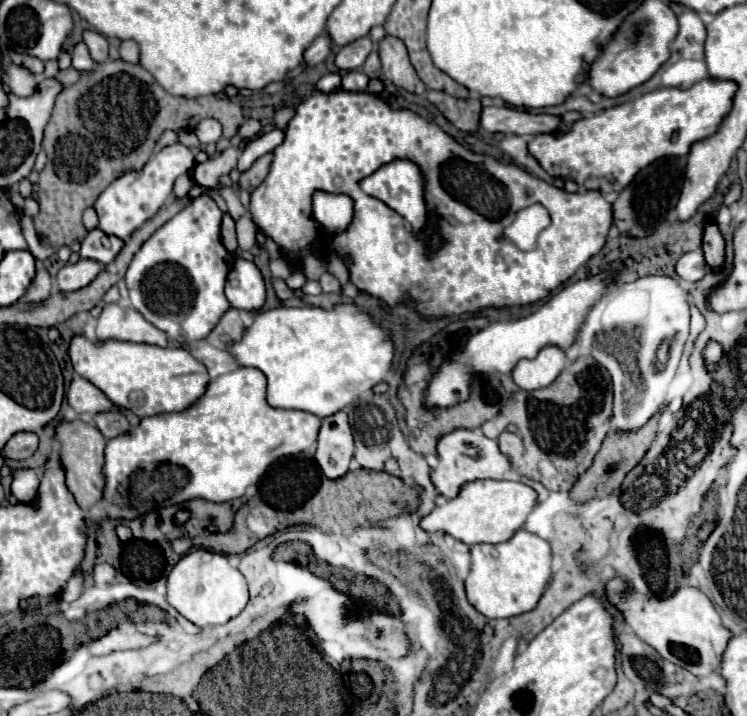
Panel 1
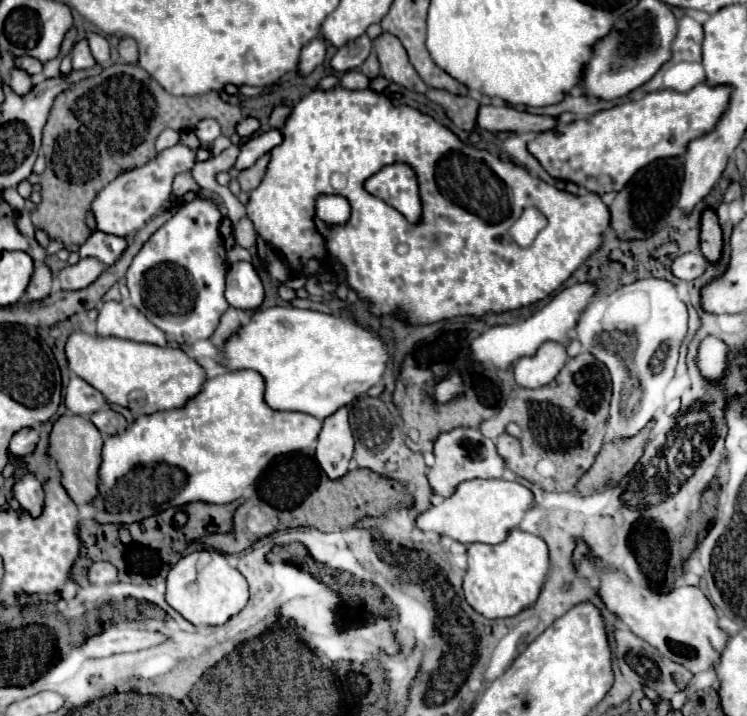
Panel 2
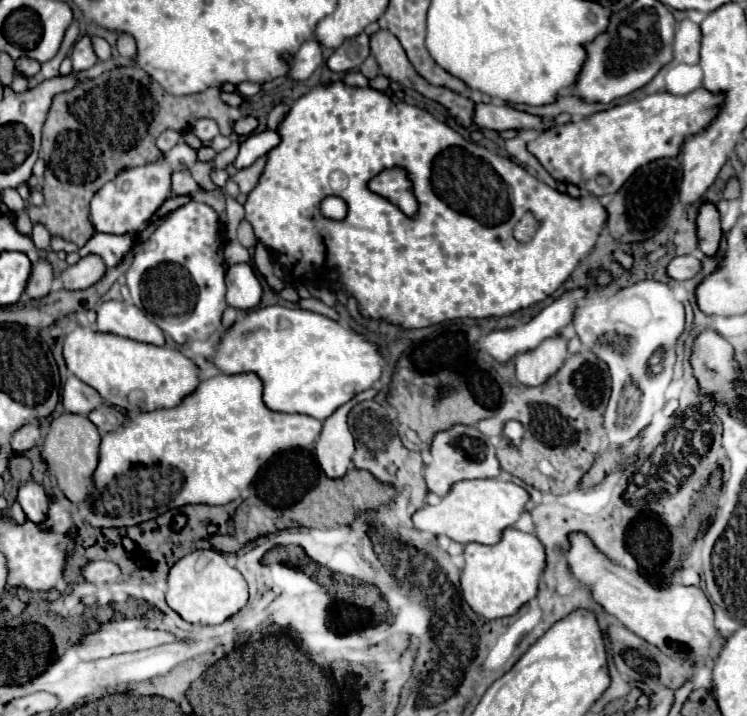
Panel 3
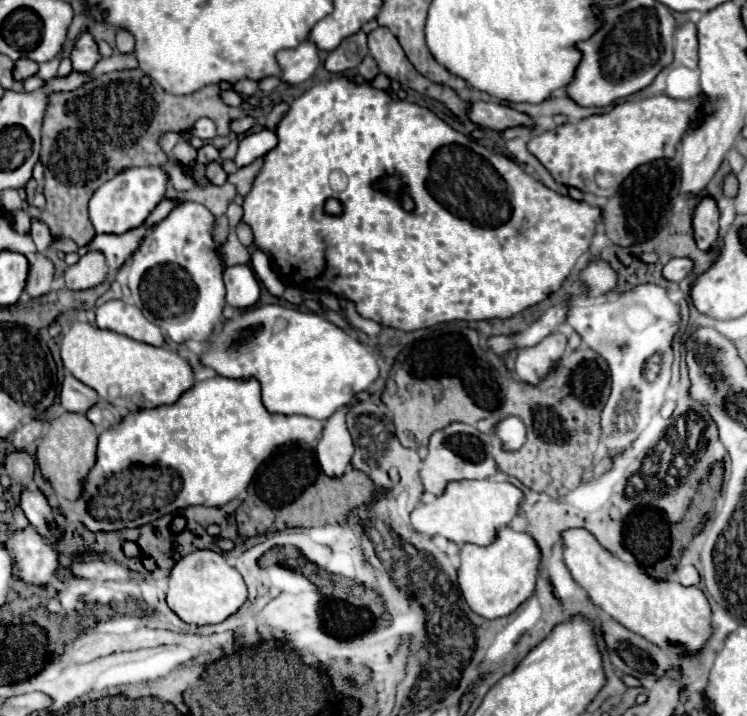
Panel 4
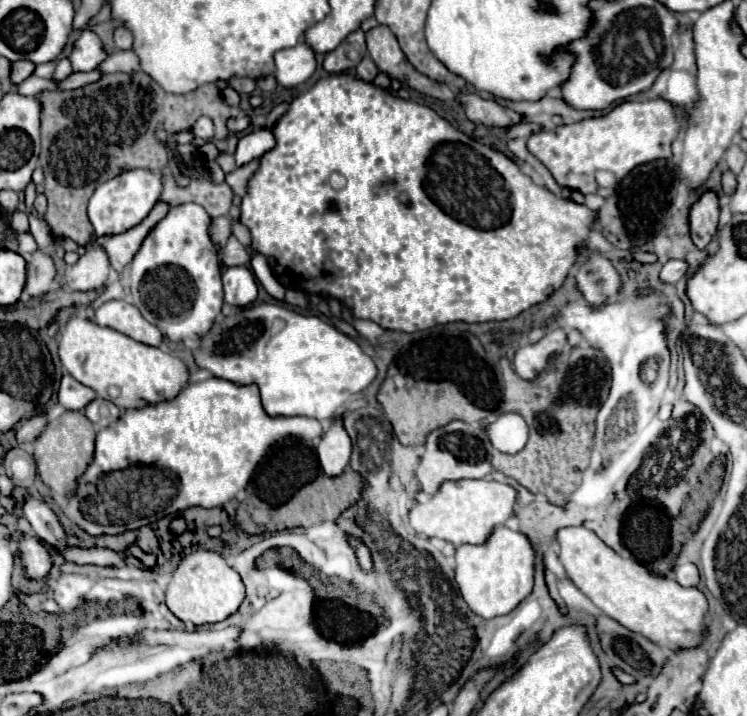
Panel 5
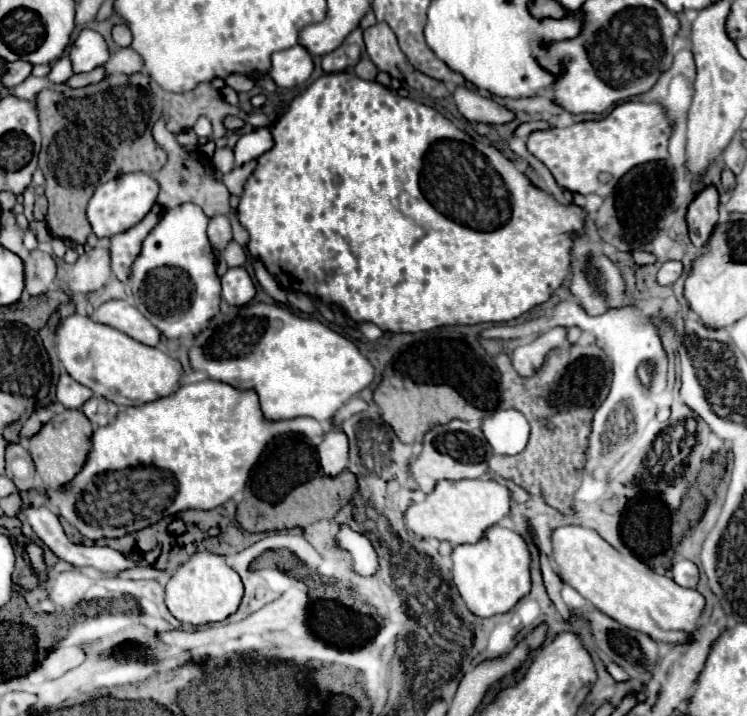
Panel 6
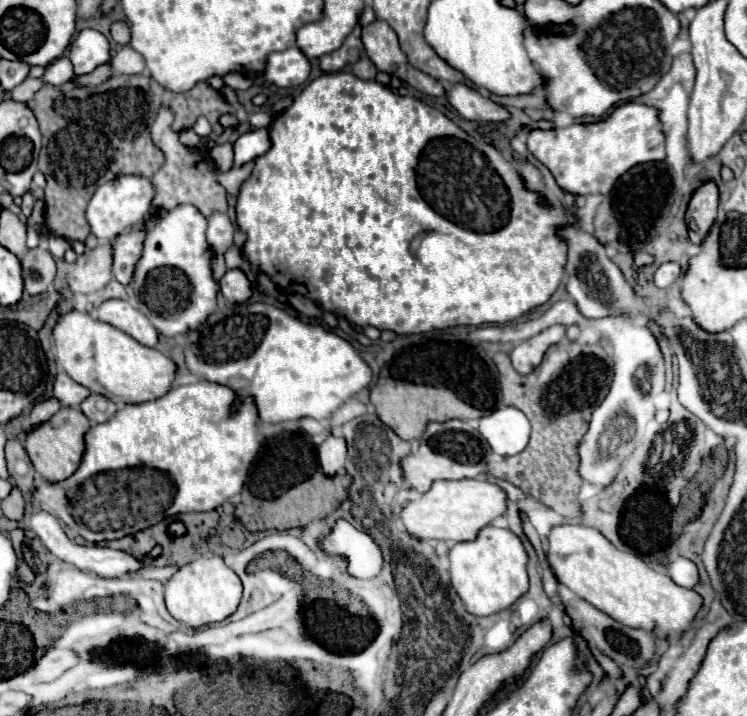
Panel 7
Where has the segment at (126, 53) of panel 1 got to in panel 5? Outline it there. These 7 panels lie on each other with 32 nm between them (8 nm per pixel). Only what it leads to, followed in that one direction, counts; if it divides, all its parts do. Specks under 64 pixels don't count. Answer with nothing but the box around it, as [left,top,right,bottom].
[114,26,134,50]

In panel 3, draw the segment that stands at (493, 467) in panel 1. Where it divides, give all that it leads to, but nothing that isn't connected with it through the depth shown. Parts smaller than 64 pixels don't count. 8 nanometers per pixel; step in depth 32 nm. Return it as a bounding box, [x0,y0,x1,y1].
[424,426,502,496]

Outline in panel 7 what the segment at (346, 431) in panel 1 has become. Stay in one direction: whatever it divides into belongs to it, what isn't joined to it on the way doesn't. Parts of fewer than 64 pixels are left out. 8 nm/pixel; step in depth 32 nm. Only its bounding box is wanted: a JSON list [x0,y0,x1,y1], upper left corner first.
[318,436,346,476]

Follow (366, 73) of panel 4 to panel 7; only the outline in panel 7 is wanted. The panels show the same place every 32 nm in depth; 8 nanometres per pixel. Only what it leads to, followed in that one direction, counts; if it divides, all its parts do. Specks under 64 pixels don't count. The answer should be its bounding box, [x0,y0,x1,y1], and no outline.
[352,56,378,80]

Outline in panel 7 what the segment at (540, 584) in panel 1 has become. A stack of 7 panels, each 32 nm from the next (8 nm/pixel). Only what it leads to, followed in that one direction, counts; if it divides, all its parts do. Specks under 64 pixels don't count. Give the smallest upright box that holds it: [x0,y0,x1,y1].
[450,526,528,616]

